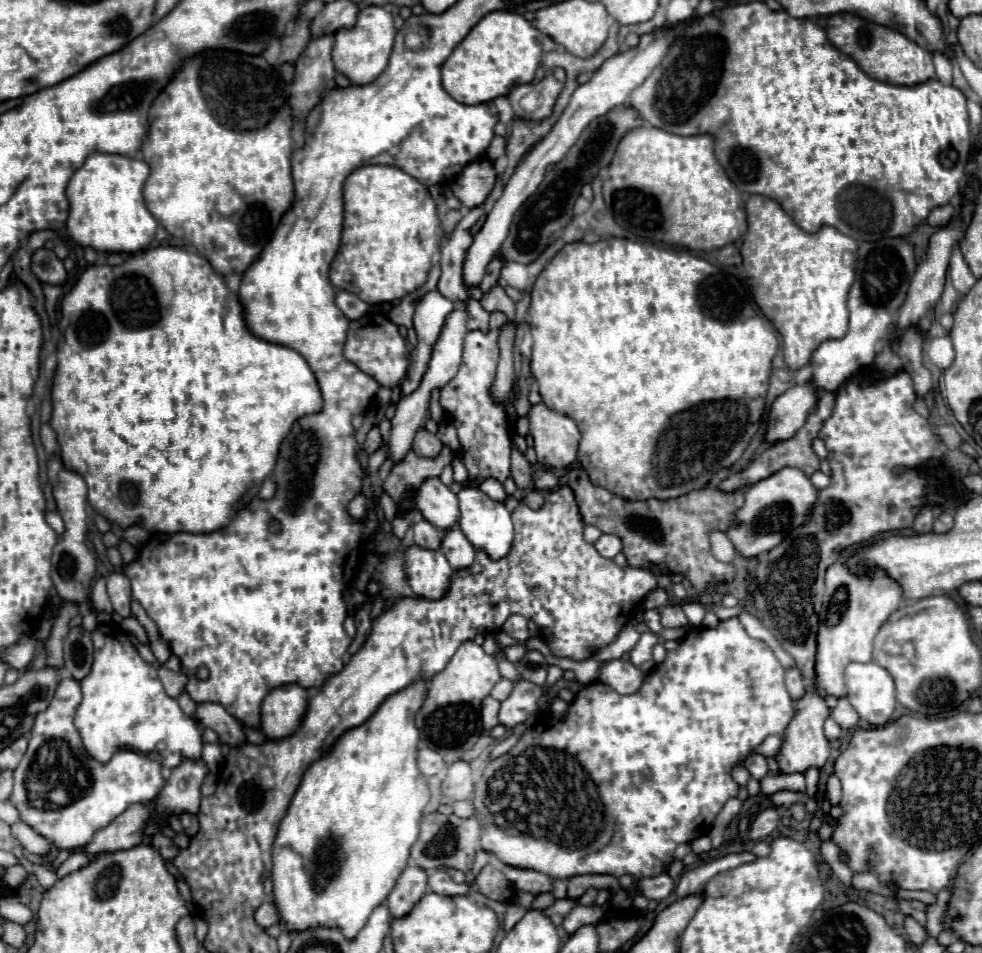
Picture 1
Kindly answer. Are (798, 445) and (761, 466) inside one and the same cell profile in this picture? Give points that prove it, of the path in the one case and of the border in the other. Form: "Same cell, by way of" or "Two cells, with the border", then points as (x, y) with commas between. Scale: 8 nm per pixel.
Same cell, by way of (765, 458)

